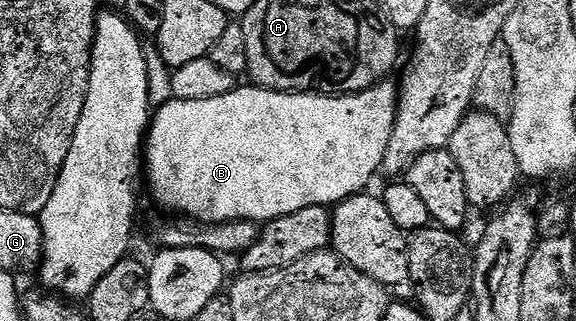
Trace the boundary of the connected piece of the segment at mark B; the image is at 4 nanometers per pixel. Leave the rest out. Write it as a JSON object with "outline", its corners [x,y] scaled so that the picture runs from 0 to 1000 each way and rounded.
{"outline":[[[679,252],[653,259],[651,268],[623,283],[616,296],[556,296],[552,290],[500,290],[495,283],[465,283],[448,265],[434,265],[436,271],[410,268],[408,280],[391,290],[384,302],[363,302],[363,315],[314,315],[307,305],[299,305],[288,327],[274,336],[264,355],[259,374],[259,393],[252,424],[252,558],[262,567],[262,595],[269,604],[269,620],[283,645],[292,645],[297,657],[306,657],[306,673],[323,676],[326,685],[337,685],[347,698],[375,698],[375,695],[405,695],[410,688],[427,688],[444,701],[469,695],[472,682],[500,670],[502,664],[516,664],[516,651],[530,651],[531,645],[564,645],[573,648],[576,639],[590,632],[594,620],[604,620],[609,607],[622,607],[635,598],[637,583],[644,570],[644,555],[653,542],[660,542],[665,517],[665,492],[668,489],[668,464],[675,452],[675,427],[682,414],[682,389],[686,386],[686,340],[693,327],[693,299],[689,293],[688,262]]]}

